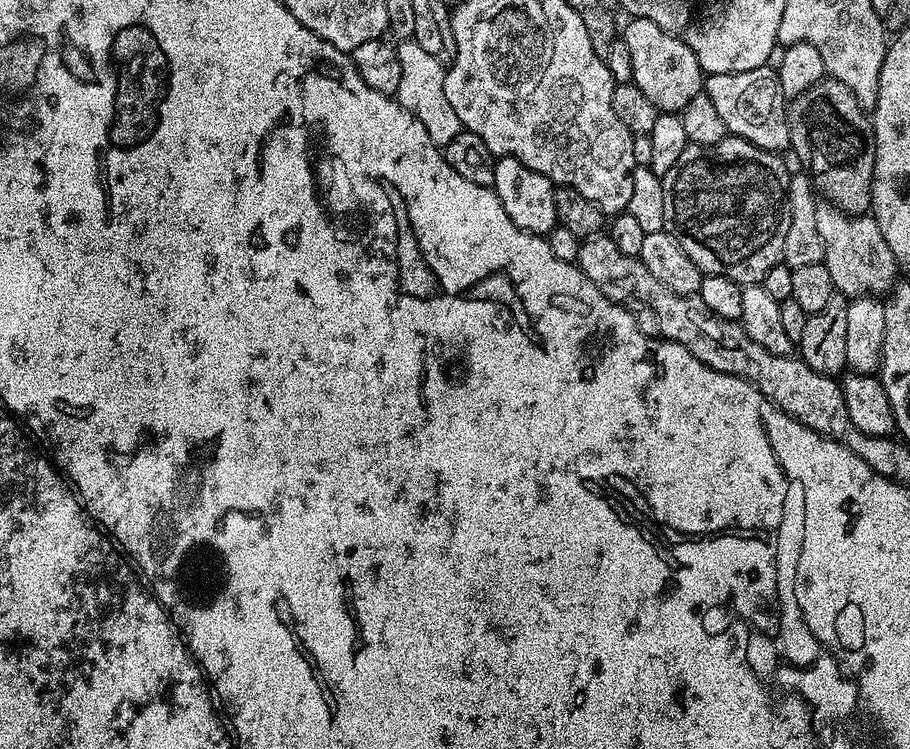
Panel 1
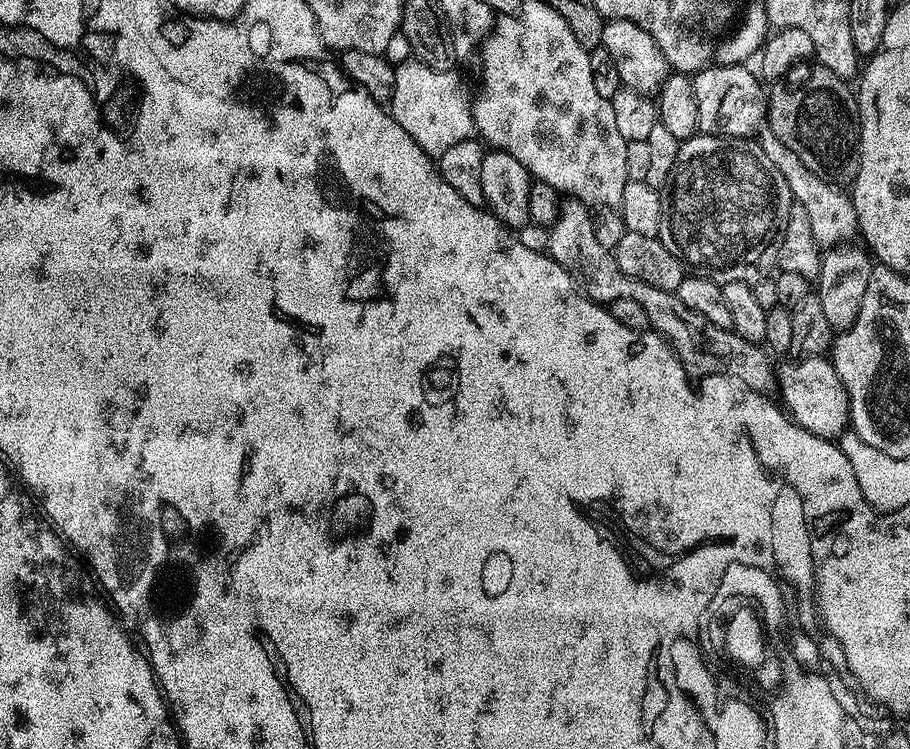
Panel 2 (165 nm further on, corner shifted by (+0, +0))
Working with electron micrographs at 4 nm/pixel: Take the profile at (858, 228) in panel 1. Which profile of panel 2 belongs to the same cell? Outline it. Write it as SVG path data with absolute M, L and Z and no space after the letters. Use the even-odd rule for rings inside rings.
M771 126L759 129L758 143L762 150L766 150L770 162L774 162L778 170L782 170L782 178L786 178L786 186L790 186L793 201L806 210L810 217L810 226L814 229L814 238L820 243L821 249L835 248L837 244L849 241L857 235L856 211L852 205L852 197L841 185L834 184L831 180L823 180L818 174L814 174L814 170L810 170L810 166L806 166L806 162L802 162L802 158L798 158L798 154L794 154L794 150L790 150L790 146L786 146L786 142L782 142L778 134L774 134Z

